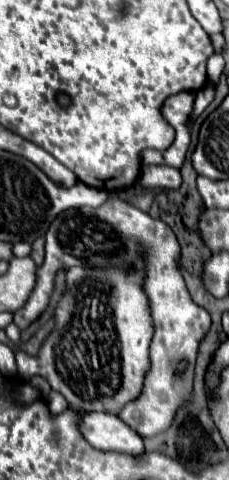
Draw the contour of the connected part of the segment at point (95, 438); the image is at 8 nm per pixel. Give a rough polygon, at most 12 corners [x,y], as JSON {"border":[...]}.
{"border":[[80,412],[98,450],[144,454],[144,440],[114,414]]}

